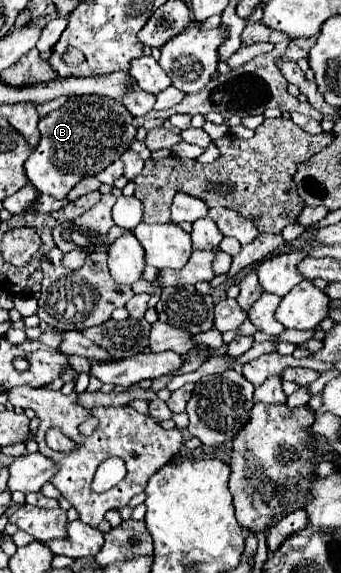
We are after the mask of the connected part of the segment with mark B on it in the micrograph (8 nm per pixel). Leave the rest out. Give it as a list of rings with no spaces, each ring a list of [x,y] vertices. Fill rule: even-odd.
[[[75,95],[57,111],[51,111],[39,121],[41,141],[25,161],[29,181],[39,193],[55,199],[65,199],[67,193],[85,177],[97,175],[119,159],[135,137],[133,115],[121,101],[101,95]]]

